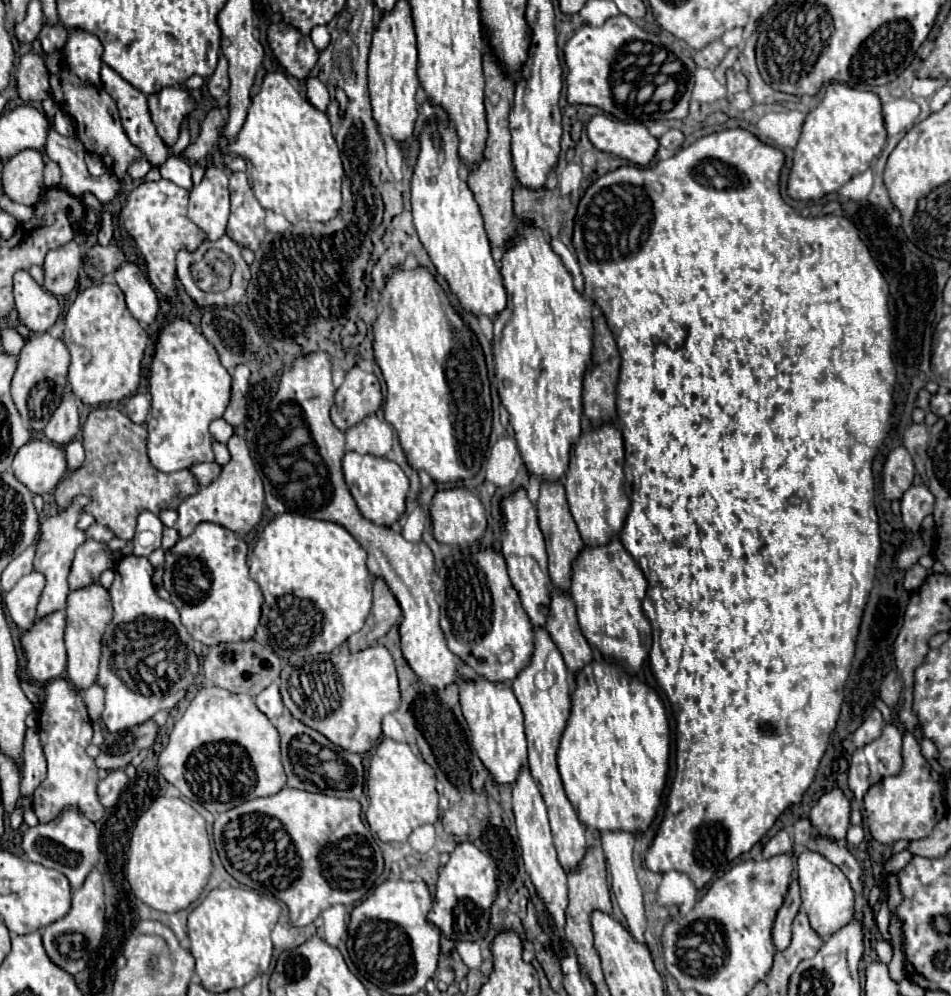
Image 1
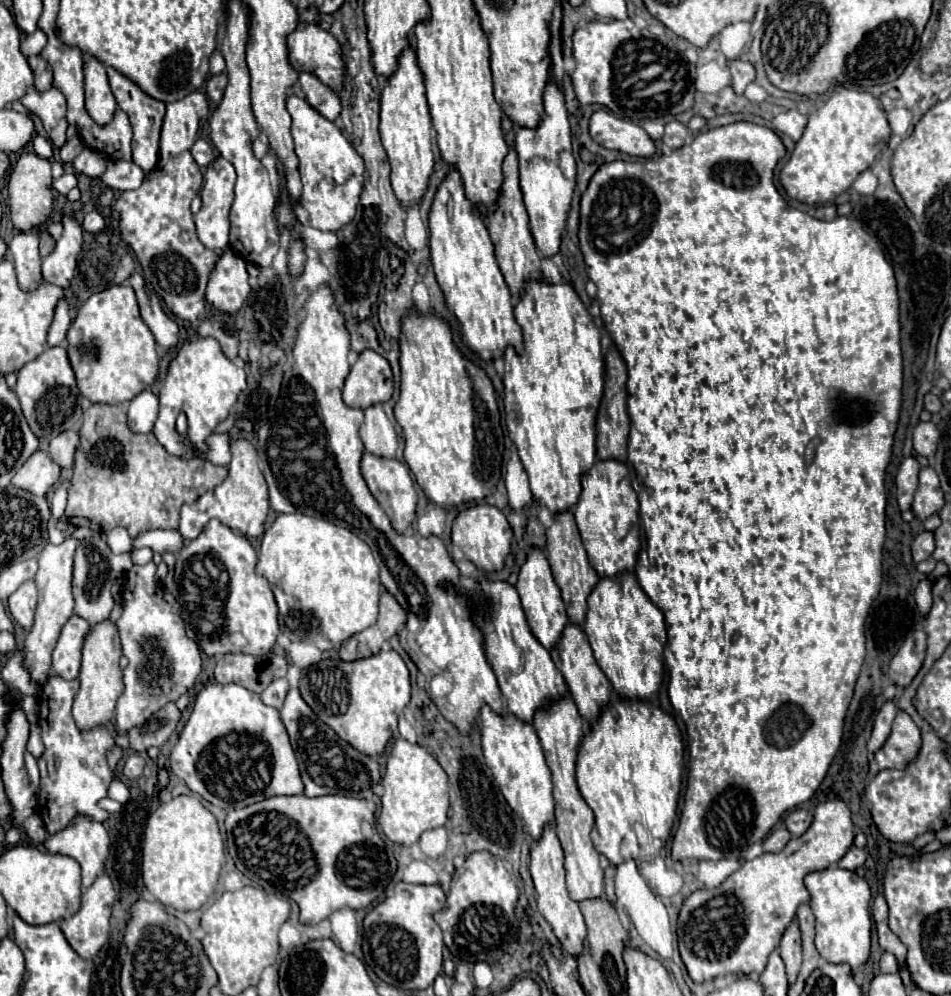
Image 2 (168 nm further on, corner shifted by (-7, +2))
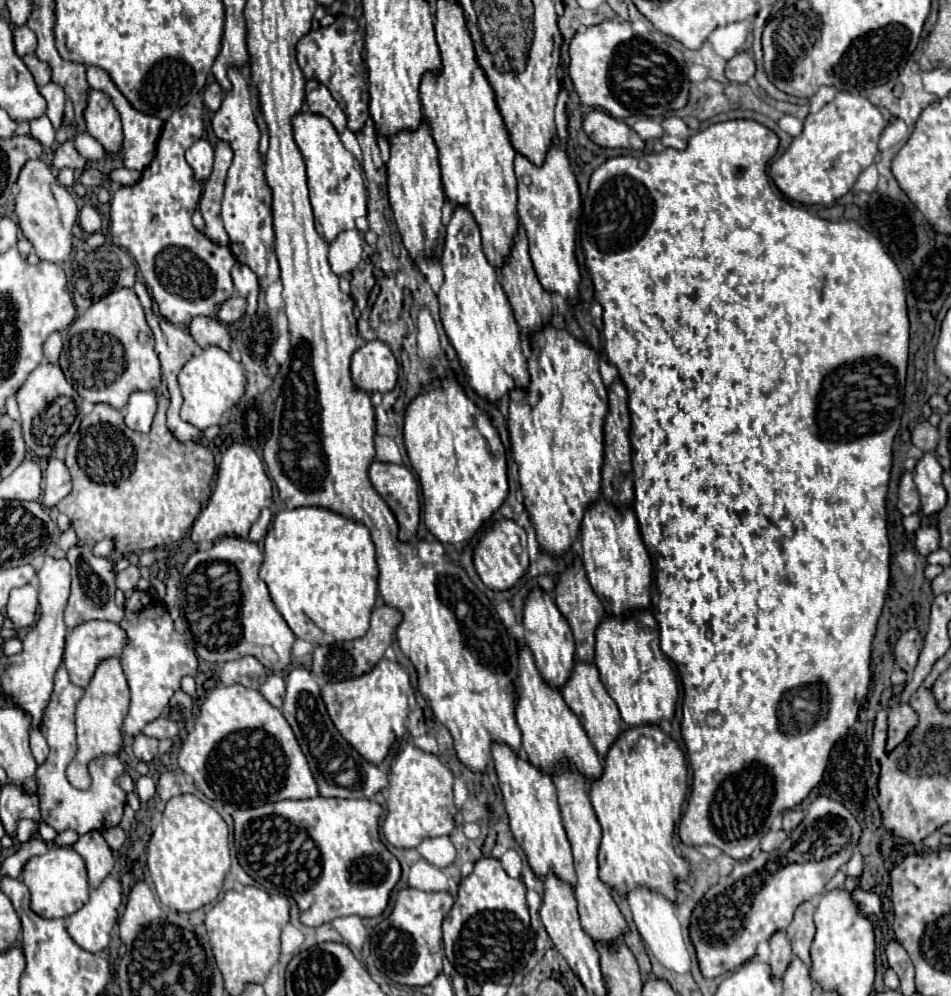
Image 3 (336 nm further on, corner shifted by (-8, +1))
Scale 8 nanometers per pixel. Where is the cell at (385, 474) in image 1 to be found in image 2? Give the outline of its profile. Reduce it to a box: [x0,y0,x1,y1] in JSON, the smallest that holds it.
[361,451,417,533]

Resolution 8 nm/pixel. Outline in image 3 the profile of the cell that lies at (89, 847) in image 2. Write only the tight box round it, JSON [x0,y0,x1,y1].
[74,830,114,890]

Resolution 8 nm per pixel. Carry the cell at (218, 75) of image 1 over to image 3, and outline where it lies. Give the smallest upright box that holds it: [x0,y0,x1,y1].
[204,82,224,112]

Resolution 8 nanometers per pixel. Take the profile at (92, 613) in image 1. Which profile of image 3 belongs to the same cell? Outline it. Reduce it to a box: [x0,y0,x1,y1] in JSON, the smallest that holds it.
[66,658,130,790]

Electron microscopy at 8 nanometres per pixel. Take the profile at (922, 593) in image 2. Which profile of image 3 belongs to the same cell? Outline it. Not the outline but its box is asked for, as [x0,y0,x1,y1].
[894,630,922,674]

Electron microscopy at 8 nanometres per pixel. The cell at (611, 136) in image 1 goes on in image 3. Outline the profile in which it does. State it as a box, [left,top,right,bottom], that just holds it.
[582,110,644,150]

